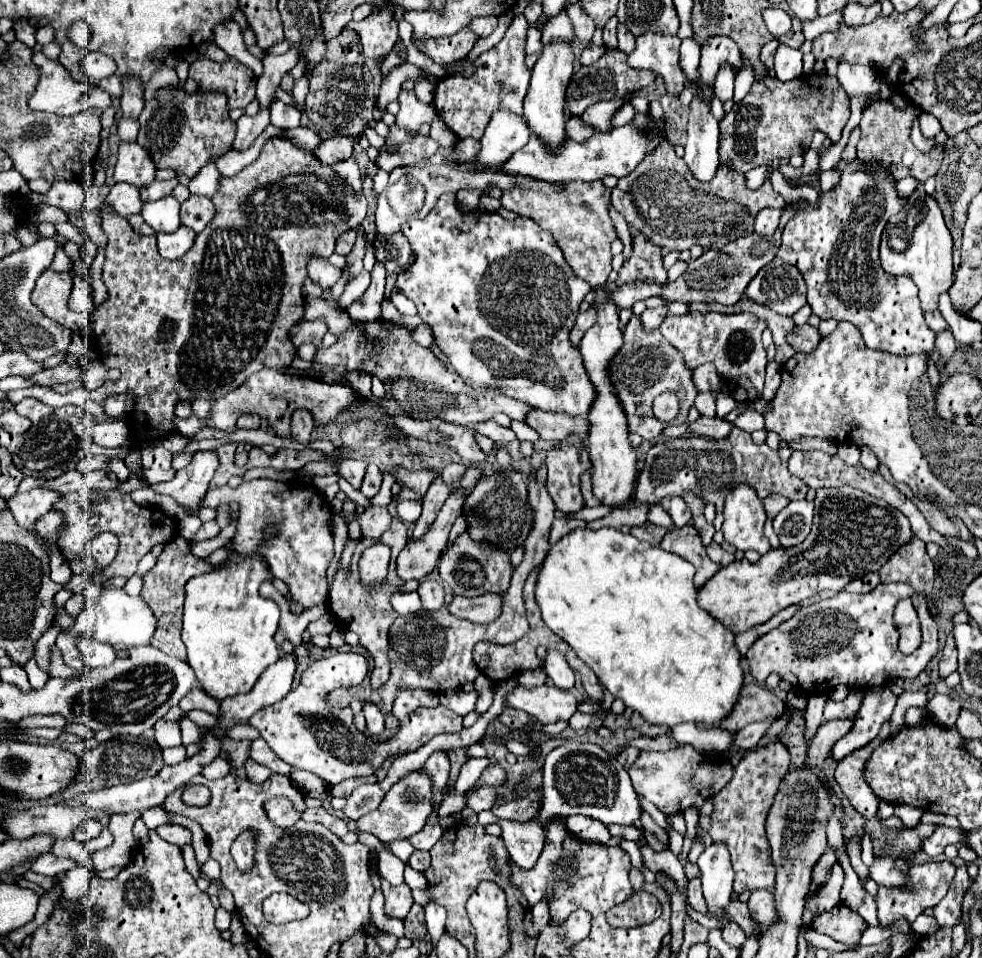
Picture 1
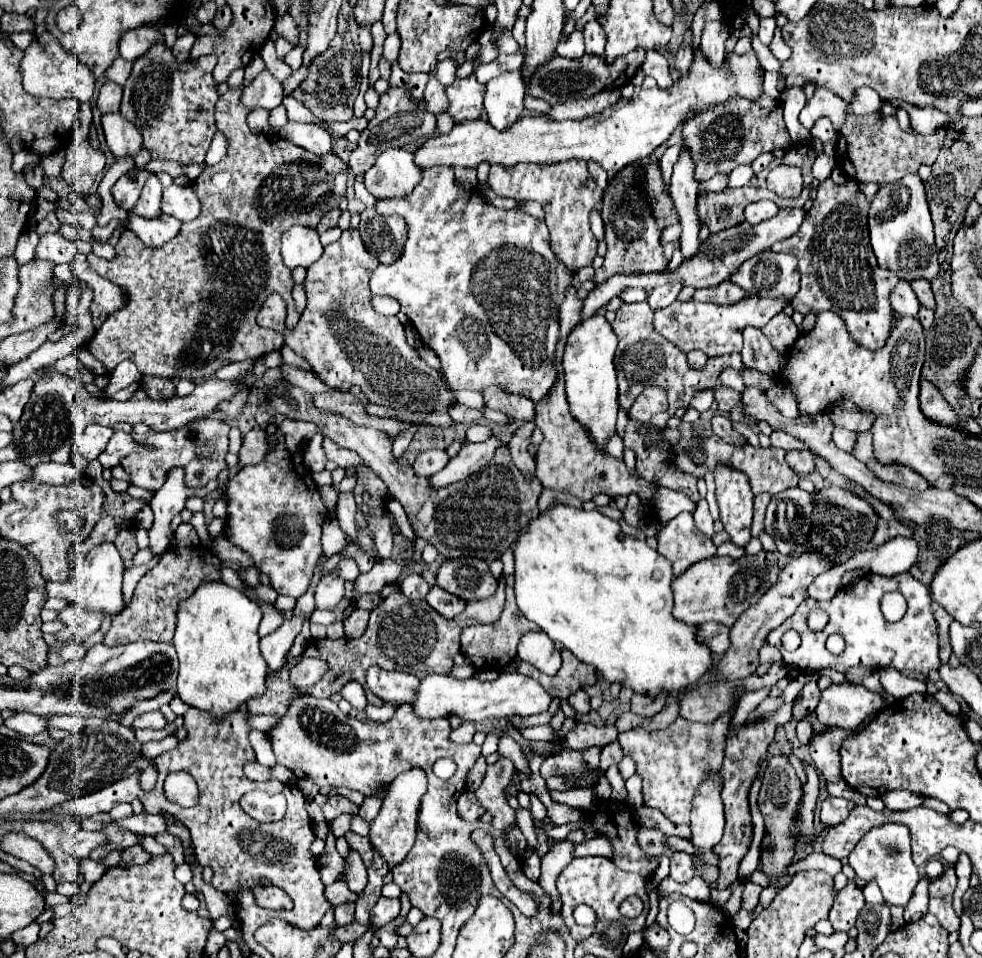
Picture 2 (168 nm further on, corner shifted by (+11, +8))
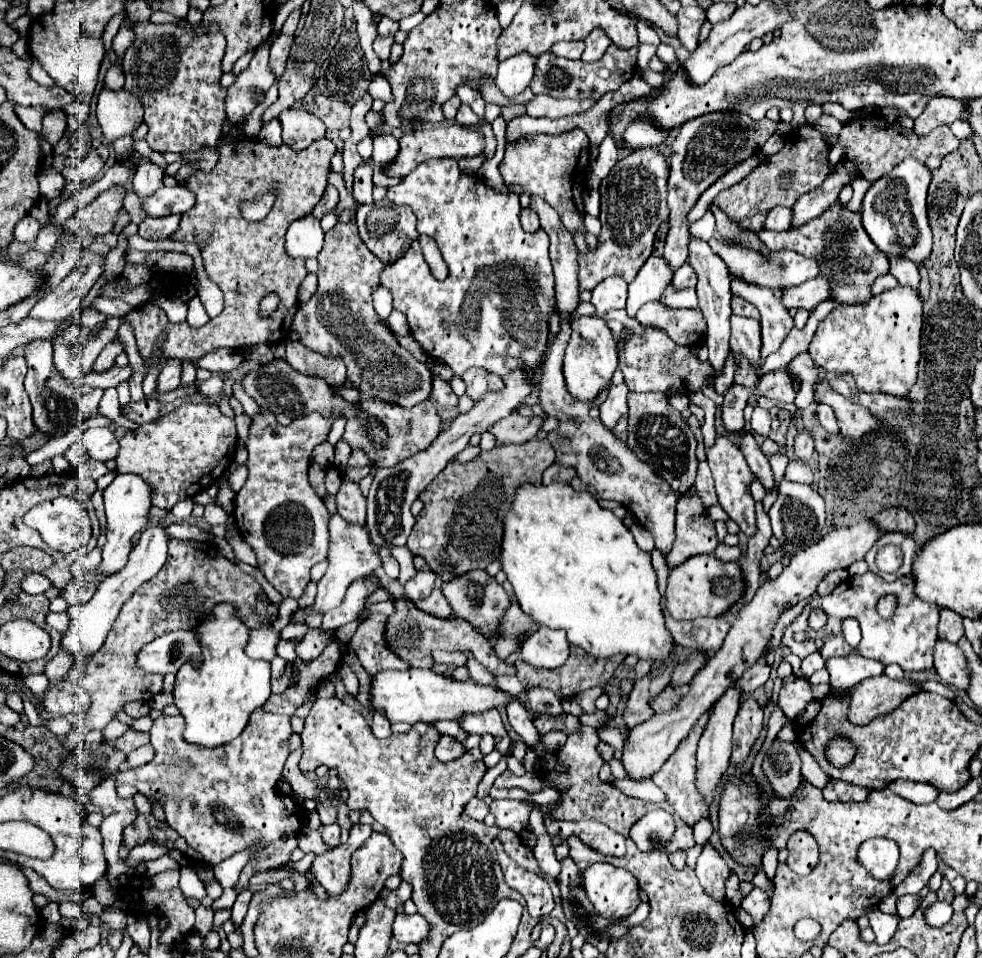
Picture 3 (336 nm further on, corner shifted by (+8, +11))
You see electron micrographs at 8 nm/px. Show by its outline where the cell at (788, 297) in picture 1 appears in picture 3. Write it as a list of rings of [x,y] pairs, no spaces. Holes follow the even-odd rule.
[[[717,238],[709,240],[709,246],[713,248],[713,252],[717,252],[731,276],[741,276],[741,280],[749,280],[749,284],[761,284],[761,288],[769,288],[769,290],[781,290],[787,286],[797,286],[803,284],[809,278],[815,278],[819,274],[817,262],[811,258],[805,258],[797,252],[789,252],[789,250],[781,250],[781,252],[769,252],[769,256],[761,256],[761,252],[745,252],[745,248],[737,248],[737,246],[729,246]]]

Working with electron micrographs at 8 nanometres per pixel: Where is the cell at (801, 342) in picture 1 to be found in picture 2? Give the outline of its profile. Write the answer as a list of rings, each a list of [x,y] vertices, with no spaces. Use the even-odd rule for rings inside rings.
[[[780,313],[774,319],[770,319],[768,325],[762,327],[762,333],[768,337],[772,347],[780,353],[786,353],[798,339],[798,327],[794,325],[792,317],[788,317],[786,313]]]

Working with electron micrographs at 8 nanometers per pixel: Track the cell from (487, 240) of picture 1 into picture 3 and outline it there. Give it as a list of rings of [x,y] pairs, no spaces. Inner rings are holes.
[[[445,158],[421,162],[397,186],[389,186],[385,198],[397,204],[407,204],[415,212],[419,234],[435,238],[443,260],[449,266],[449,276],[445,280],[435,280],[421,254],[419,242],[415,240],[403,258],[385,266],[381,272],[381,284],[391,290],[395,310],[407,316],[411,334],[421,348],[445,362],[455,376],[463,376],[471,366],[501,378],[519,368],[529,376],[537,374],[549,342],[549,316],[555,308],[553,268],[549,260],[547,232],[525,232],[521,228],[519,196],[491,190],[481,178],[463,174],[455,158]]]

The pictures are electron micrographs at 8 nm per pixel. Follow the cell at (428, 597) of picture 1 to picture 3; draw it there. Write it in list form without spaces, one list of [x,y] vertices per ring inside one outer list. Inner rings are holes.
[[[421,570],[411,580],[405,582],[405,594],[413,602],[417,602],[421,598],[427,598],[433,590],[433,582],[435,582],[435,574],[431,570]]]

